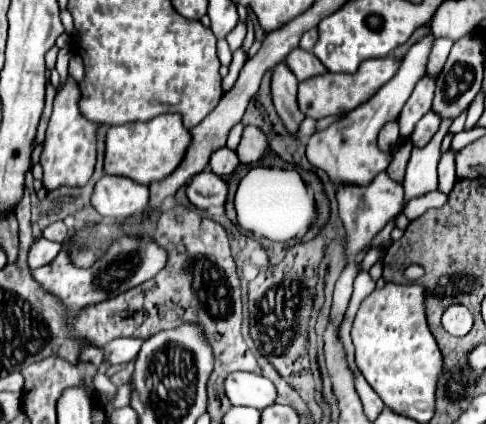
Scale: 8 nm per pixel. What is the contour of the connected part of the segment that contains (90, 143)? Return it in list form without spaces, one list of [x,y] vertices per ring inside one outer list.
[[[68,78],[66,86],[54,98],[54,112],[52,112],[52,118],[50,118],[50,124],[46,130],[46,142],[44,142],[44,150],[40,156],[40,164],[44,168],[44,180],[42,182],[44,182],[46,192],[52,192],[62,184],[84,186],[94,172],[98,124],[80,116],[78,100],[80,100],[78,84],[72,78]]]

